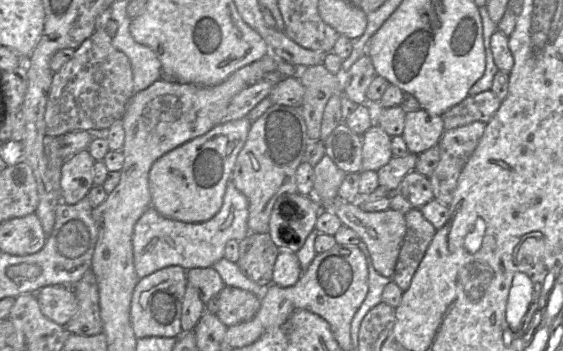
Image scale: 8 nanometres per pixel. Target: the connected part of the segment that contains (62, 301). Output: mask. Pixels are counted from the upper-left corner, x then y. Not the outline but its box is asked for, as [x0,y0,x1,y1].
[35,285,77,326]

